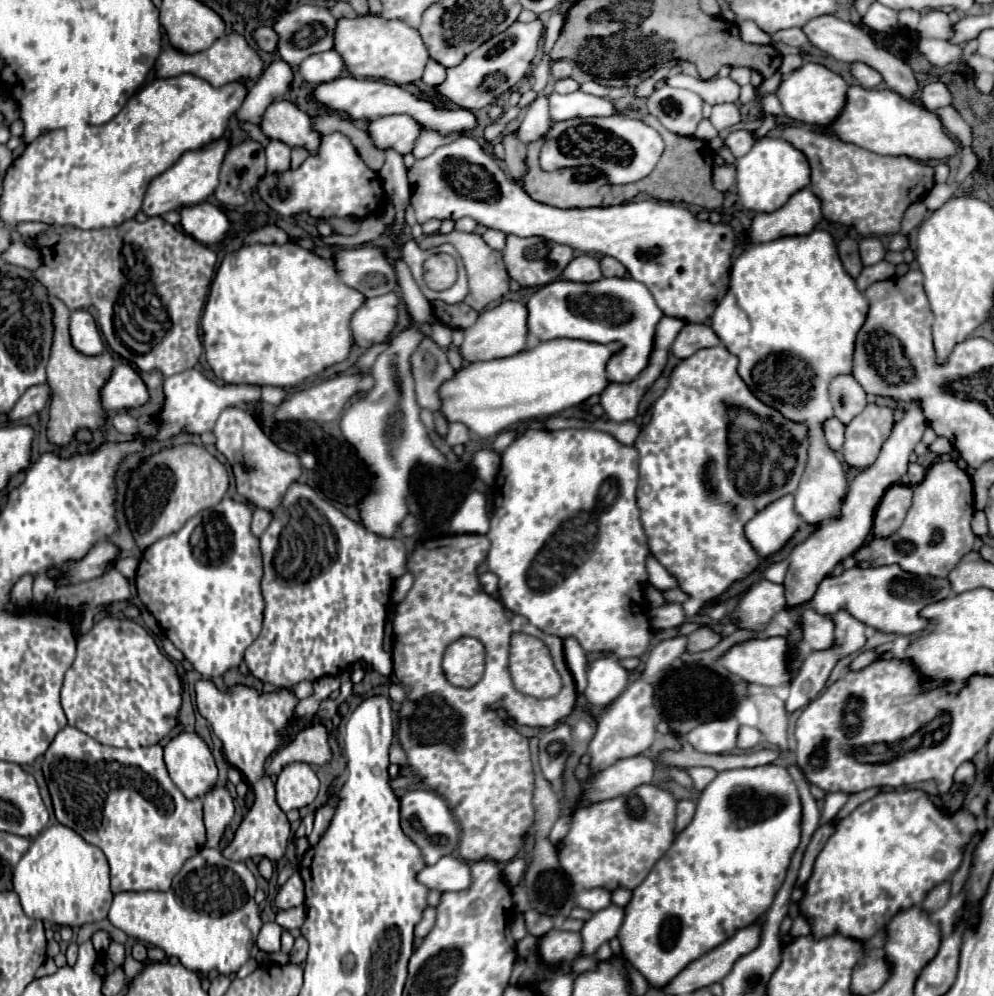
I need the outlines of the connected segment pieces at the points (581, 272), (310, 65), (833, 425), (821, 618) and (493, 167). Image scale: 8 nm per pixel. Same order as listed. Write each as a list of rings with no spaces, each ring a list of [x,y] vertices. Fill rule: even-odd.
[[[580,255],[572,259],[562,275],[566,281],[578,281],[578,283],[592,283],[592,281],[602,279],[598,259],[590,255]]]
[[[334,49],[310,55],[300,63],[300,75],[310,85],[332,81],[332,79],[340,77],[342,71],[344,71],[344,61]]]
[[[830,417],[822,425],[822,429],[824,429],[824,439],[826,439],[828,447],[832,447],[834,451],[840,451],[844,445],[844,425],[836,417]]]
[[[804,609],[802,633],[814,651],[822,651],[834,645],[834,621],[830,615],[820,615],[814,609]]]
[[[460,135],[458,139],[438,147],[426,159],[416,159],[408,169],[410,183],[410,203],[416,213],[418,223],[426,223],[428,219],[460,219],[472,217],[476,223],[498,229],[502,233],[512,233],[518,237],[542,237],[554,243],[568,245],[582,253],[598,253],[610,255],[618,259],[628,273],[644,283],[658,307],[664,315],[680,317],[688,323],[702,323],[708,319],[720,299],[728,291],[730,283],[730,267],[732,267],[732,249],[736,245],[736,233],[726,223],[712,225],[710,221],[698,221],[688,209],[672,203],[656,203],[656,201],[640,201],[640,203],[622,203],[616,207],[592,207],[592,209],[558,209],[546,203],[538,203],[530,199],[530,195],[510,179],[500,167],[498,159],[492,153],[486,153],[482,145],[472,135]]]

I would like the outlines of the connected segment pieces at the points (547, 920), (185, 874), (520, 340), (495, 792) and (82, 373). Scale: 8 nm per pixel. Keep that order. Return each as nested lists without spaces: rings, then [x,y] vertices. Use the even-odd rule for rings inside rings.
[[[534,909],[524,911],[524,921],[526,921],[528,933],[530,933],[530,935],[536,935],[536,937],[542,937],[544,933],[548,933],[548,931],[554,927],[552,917],[540,915],[540,913],[534,911]]]
[[[204,847],[198,855],[186,861],[182,871],[174,877],[170,891],[122,891],[114,895],[112,907],[108,911],[108,921],[122,929],[126,935],[136,937],[138,941],[152,943],[166,951],[168,957],[178,957],[180,963],[196,973],[210,973],[212,969],[220,969],[222,975],[238,971],[250,957],[256,961],[264,961],[268,955],[258,951],[256,935],[262,927],[260,911],[254,901],[256,879],[244,863],[230,861],[222,855],[220,849]]]
[[[504,301],[496,307],[480,313],[476,323],[464,331],[460,355],[468,363],[478,363],[478,361],[486,361],[486,359],[500,359],[500,357],[510,357],[510,355],[520,353],[526,347],[526,335],[528,335],[526,315],[528,315],[526,305],[522,305],[518,301]]]
[[[446,535],[446,537],[436,537],[436,539],[426,539],[426,541],[418,541],[408,557],[408,571],[414,575],[414,585],[410,589],[410,593],[406,595],[406,599],[396,607],[396,617],[394,617],[394,651],[392,651],[392,661],[394,661],[394,675],[396,679],[410,687],[410,693],[406,697],[406,701],[402,703],[402,721],[400,721],[400,731],[398,731],[398,739],[400,739],[400,745],[402,749],[406,751],[408,755],[408,767],[424,777],[424,785],[432,791],[436,791],[444,801],[446,805],[450,807],[454,819],[458,821],[460,829],[462,829],[462,839],[460,839],[460,855],[462,859],[474,863],[474,861],[482,861],[482,859],[490,859],[490,861],[496,861],[496,863],[508,863],[510,859],[514,859],[514,855],[520,851],[522,847],[522,839],[524,835],[528,833],[528,829],[532,827],[534,823],[534,807],[532,807],[532,791],[534,791],[534,771],[532,771],[532,761],[530,761],[530,749],[528,749],[528,739],[522,737],[512,725],[506,725],[498,715],[496,711],[490,709],[490,703],[498,701],[500,695],[506,695],[506,691],[512,691],[514,693],[514,685],[512,685],[512,679],[503,680],[500,665],[509,663],[509,649],[510,649],[510,635],[512,635],[512,627],[510,626],[510,620],[506,617],[506,611],[504,611],[504,605],[490,597],[488,593],[480,591],[480,583],[478,583],[478,565],[486,559],[486,553],[490,549],[490,541],[486,535]],[[460,637],[476,637],[484,649],[486,649],[486,661],[485,671],[482,679],[473,687],[469,689],[462,689],[462,687],[454,687],[452,683],[448,683],[446,675],[444,675],[444,669],[442,669],[442,655],[446,651],[446,647],[460,639]]]
[[[50,297],[50,303],[54,303],[54,343],[52,343],[50,361],[46,367],[48,385],[52,389],[48,439],[56,445],[68,445],[74,439],[74,433],[78,429],[82,429],[82,427],[98,429],[100,425],[104,425],[104,409],[100,405],[100,389],[102,389],[104,381],[110,377],[114,359],[112,359],[110,351],[104,351],[102,355],[96,355],[96,357],[82,355],[80,351],[76,351],[70,341],[70,333],[68,333],[70,309],[58,297]]]

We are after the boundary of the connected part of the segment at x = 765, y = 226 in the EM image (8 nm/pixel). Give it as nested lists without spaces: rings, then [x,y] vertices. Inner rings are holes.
[[[796,191],[778,211],[756,213],[750,223],[750,241],[766,243],[788,235],[806,235],[822,219],[820,199],[810,191]]]

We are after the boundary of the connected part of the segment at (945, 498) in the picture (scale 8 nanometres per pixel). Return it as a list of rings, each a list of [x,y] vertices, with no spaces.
[[[938,461],[928,471],[922,483],[912,487],[912,505],[906,513],[902,527],[888,539],[872,539],[866,547],[854,553],[860,567],[872,565],[900,565],[904,571],[914,575],[946,577],[954,565],[972,551],[976,535],[970,529],[974,515],[974,493],[972,481],[956,461]]]

